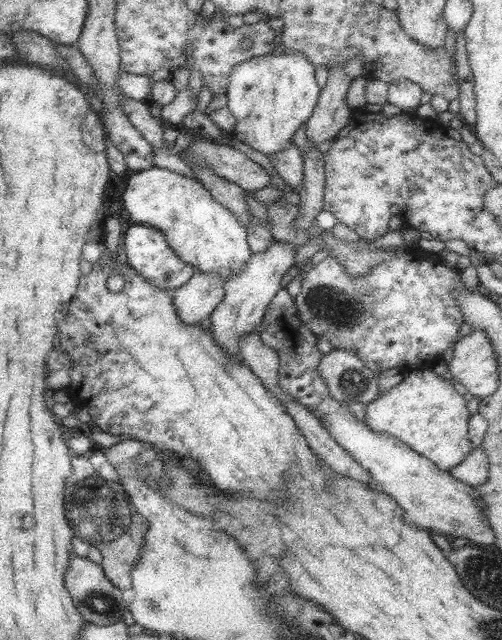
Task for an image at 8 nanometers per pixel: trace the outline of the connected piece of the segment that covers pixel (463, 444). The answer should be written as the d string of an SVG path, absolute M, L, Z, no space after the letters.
M417 370L404 374L404 379L398 385L376 397L367 405L364 422L372 431L388 433L392 437L397 437L416 453L434 462L438 469L448 471L462 463L464 458L473 450L470 438L467 436L471 416L466 408L467 401L463 395L454 389L453 384L432 370Z

